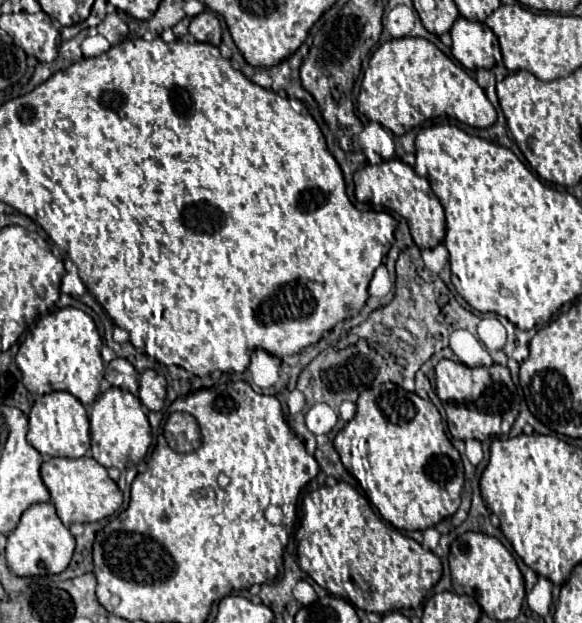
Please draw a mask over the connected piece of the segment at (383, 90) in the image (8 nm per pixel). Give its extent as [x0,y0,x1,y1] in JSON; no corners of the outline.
[358,36,496,136]

